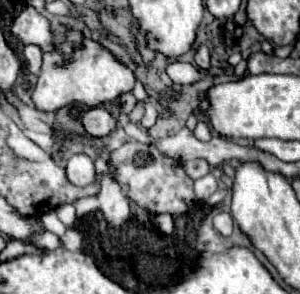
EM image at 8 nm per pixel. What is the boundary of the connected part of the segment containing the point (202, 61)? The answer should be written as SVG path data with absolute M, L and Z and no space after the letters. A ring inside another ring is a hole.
M200 46L200 48L198 48L194 60L196 60L196 66L198 66L200 70L204 70L204 72L208 72L210 66L212 66L212 64L210 64L210 52L208 52L206 46Z

